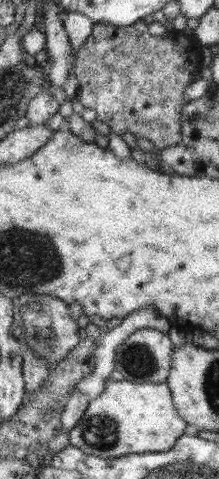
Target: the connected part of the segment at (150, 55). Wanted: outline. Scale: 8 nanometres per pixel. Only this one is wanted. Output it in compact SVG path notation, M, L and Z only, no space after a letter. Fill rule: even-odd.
M137 21L130 26L117 27L95 22L89 37L77 49L73 61L73 73L77 80L76 97L87 109L93 109L95 119L110 127L118 136L131 133L135 138L143 137L153 143L156 151L175 145L181 139L180 113L183 90L193 81L195 73L201 70L202 45L179 30L166 31L162 36L147 32L147 25Z

